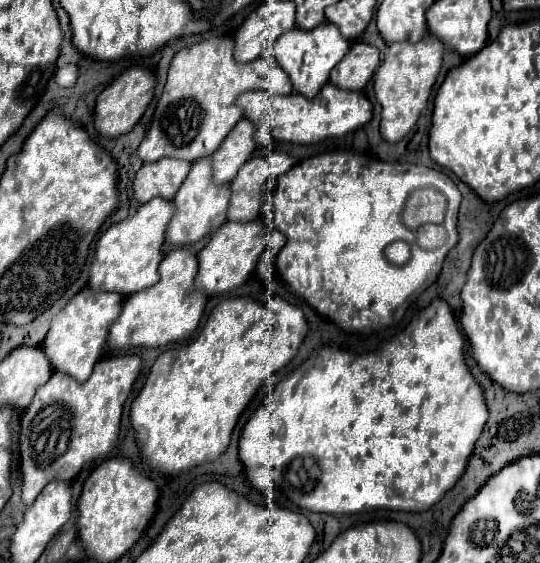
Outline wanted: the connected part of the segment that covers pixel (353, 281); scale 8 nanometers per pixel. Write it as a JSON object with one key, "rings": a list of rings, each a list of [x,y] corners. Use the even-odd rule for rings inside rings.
{"rings":[[[348,151],[318,154],[305,159],[304,162],[298,162],[294,168],[290,168],[290,172],[278,178],[276,192],[273,195],[274,224],[286,236],[286,246],[280,250],[278,258],[275,258],[276,264],[275,260],[274,263],[260,261],[256,272],[263,280],[278,273],[291,290],[302,296],[312,308],[316,308],[318,314],[334,320],[342,330],[358,332],[368,328],[368,332],[372,332],[386,328],[394,324],[396,314],[402,316],[408,304],[414,302],[428,286],[436,282],[448,250],[458,242],[456,216],[460,200],[462,196],[456,184],[444,172],[432,168],[414,164],[390,164],[384,160],[374,160]],[[428,186],[438,188],[448,198],[448,218],[446,218],[448,242],[436,250],[420,248],[416,244],[414,232],[406,230],[400,220],[400,212],[404,208],[408,194],[412,190]],[[398,240],[410,244],[410,260],[400,266],[386,260],[384,254],[384,248]]]}

